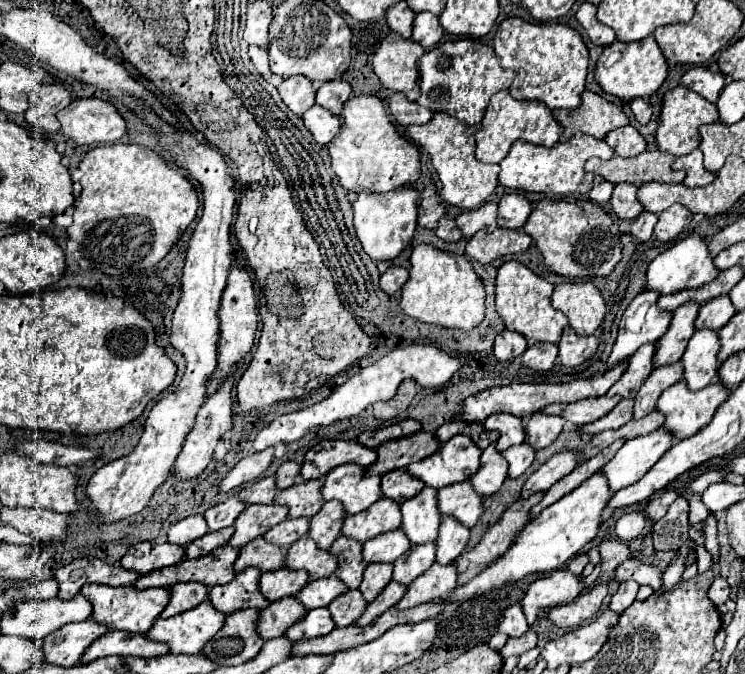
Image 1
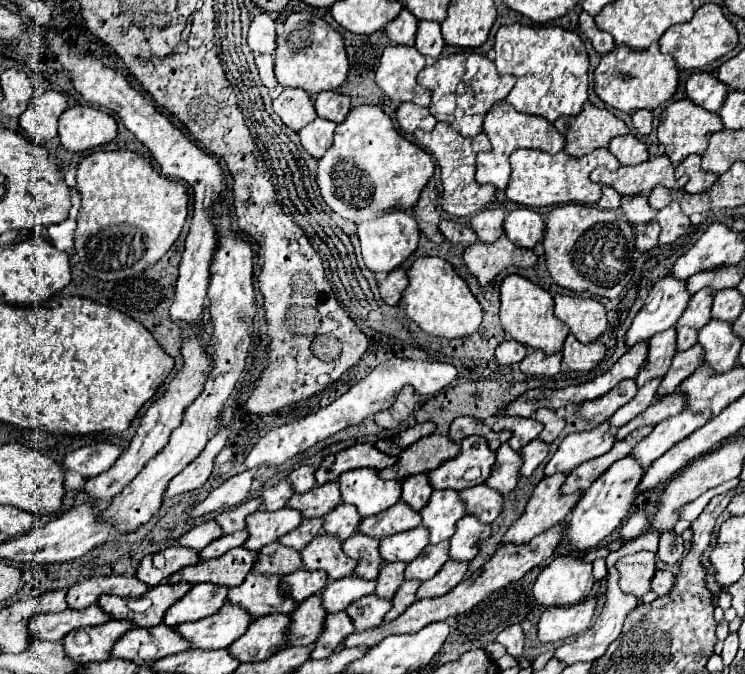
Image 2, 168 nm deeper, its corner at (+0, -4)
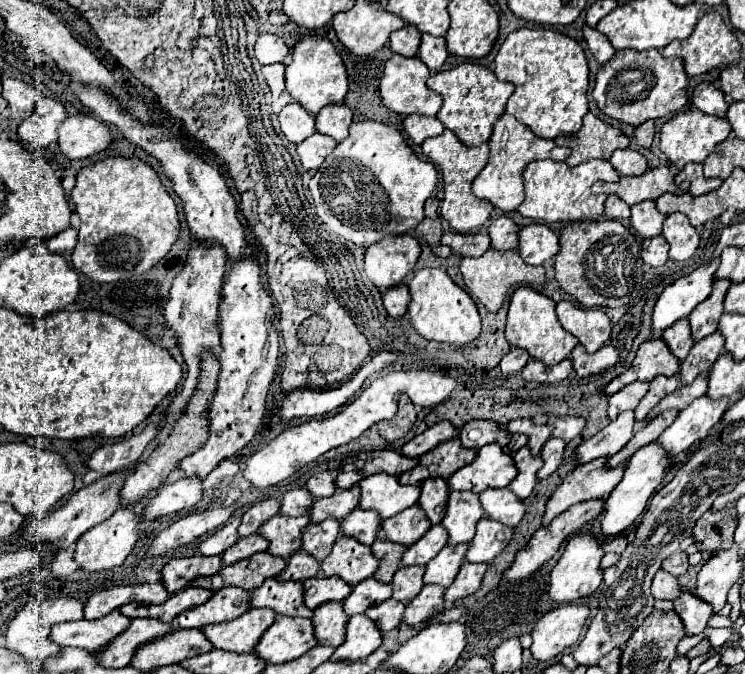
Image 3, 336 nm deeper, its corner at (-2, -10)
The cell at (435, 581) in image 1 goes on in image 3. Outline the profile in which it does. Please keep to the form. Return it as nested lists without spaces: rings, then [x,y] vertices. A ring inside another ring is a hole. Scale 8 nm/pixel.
[[[464,561],[456,581],[448,587],[446,591],[446,607],[452,607],[456,601],[472,595],[474,591],[478,591],[478,587],[482,585],[482,577],[486,573],[488,565],[486,563],[468,563]]]

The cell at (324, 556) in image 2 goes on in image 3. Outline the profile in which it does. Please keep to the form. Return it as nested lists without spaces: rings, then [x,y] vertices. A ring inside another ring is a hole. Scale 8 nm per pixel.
[[[340,537],[332,553],[322,561],[320,575],[324,577],[340,577],[348,585],[356,585],[368,577],[372,577],[378,569],[378,559],[372,555],[370,545],[362,545],[352,537]]]

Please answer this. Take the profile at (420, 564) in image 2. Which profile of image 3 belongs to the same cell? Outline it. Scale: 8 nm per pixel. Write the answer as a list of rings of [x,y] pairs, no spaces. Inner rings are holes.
[[[446,545],[428,565],[424,573],[424,583],[438,583],[450,587],[464,563],[468,545]]]

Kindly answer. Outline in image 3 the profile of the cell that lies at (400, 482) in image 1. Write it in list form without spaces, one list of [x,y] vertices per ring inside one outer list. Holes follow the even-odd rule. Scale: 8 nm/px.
[[[426,479],[422,483],[422,495],[420,495],[418,505],[426,511],[432,523],[440,523],[440,519],[444,517],[448,493],[450,491],[446,485],[446,479]]]

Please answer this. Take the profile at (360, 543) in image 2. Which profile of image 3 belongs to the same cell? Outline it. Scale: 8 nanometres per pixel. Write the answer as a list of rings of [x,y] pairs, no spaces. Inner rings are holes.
[[[378,539],[372,545],[372,553],[380,561],[380,567],[374,577],[382,583],[390,583],[394,573],[400,569],[400,559],[402,559],[404,551],[406,551],[406,547],[400,543],[392,543],[388,539]]]

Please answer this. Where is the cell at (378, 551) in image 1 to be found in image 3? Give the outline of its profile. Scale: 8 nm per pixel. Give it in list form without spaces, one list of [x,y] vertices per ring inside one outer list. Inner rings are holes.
[[[432,525],[430,531],[418,539],[414,545],[410,545],[402,557],[402,565],[426,565],[430,559],[434,559],[448,543],[448,531],[444,531],[444,525]]]

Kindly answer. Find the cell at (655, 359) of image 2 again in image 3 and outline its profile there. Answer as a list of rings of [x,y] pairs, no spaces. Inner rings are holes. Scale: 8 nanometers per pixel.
[[[680,319],[680,323],[674,323],[672,327],[668,327],[662,333],[662,339],[668,343],[670,351],[680,361],[684,361],[686,355],[688,355],[688,351],[694,345],[694,339],[692,339],[692,333],[690,333],[690,321],[688,319]]]

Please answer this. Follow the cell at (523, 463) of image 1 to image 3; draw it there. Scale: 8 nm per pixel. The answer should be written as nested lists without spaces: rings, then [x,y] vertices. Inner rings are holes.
[[[548,439],[544,449],[542,449],[542,459],[544,459],[544,467],[538,471],[538,479],[544,479],[548,475],[552,475],[564,459],[564,449],[566,449],[566,441],[564,439]]]

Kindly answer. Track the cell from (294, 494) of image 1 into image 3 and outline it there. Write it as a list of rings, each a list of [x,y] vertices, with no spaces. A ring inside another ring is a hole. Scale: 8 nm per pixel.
[[[352,487],[352,489],[338,489],[332,497],[326,497],[326,499],[318,499],[314,505],[312,505],[312,511],[310,511],[310,517],[314,523],[320,523],[328,517],[334,517],[334,519],[344,519],[346,515],[350,515],[360,503],[360,487]]]

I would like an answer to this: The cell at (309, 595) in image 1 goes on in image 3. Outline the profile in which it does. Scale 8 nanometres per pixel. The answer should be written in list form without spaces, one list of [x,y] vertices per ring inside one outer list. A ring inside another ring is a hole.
[[[370,577],[370,579],[364,579],[362,583],[358,583],[342,603],[344,603],[344,611],[348,615],[358,615],[374,605],[384,603],[390,597],[392,597],[392,585],[390,583],[384,585]]]

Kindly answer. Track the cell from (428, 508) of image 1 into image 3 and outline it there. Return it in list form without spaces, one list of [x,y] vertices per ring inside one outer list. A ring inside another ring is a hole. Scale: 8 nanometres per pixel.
[[[452,491],[446,507],[446,517],[442,525],[448,529],[448,543],[460,545],[470,543],[472,535],[476,533],[476,523],[482,519],[484,509],[480,499],[472,491]]]

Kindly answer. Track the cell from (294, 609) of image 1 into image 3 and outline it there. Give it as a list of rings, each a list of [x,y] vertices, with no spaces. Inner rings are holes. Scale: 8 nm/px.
[[[330,601],[320,605],[314,611],[314,631],[316,631],[316,639],[320,645],[330,645],[330,647],[340,647],[340,643],[344,643],[344,633],[346,633],[346,623],[348,623],[348,615],[344,615],[344,607],[342,603]]]

